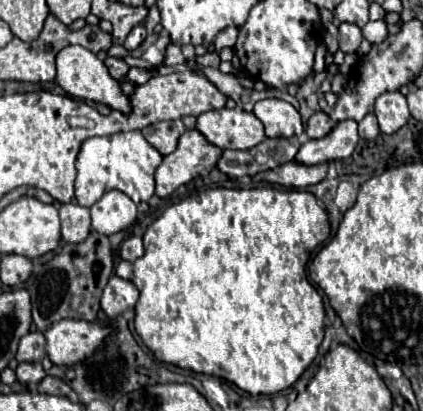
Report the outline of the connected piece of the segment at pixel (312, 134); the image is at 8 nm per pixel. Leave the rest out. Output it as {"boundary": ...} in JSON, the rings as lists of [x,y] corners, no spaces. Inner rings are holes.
{"boundary":[[[315,112],[309,118],[309,126],[307,126],[307,136],[309,138],[323,138],[325,134],[329,134],[333,130],[335,122],[325,114],[325,112]]]}

